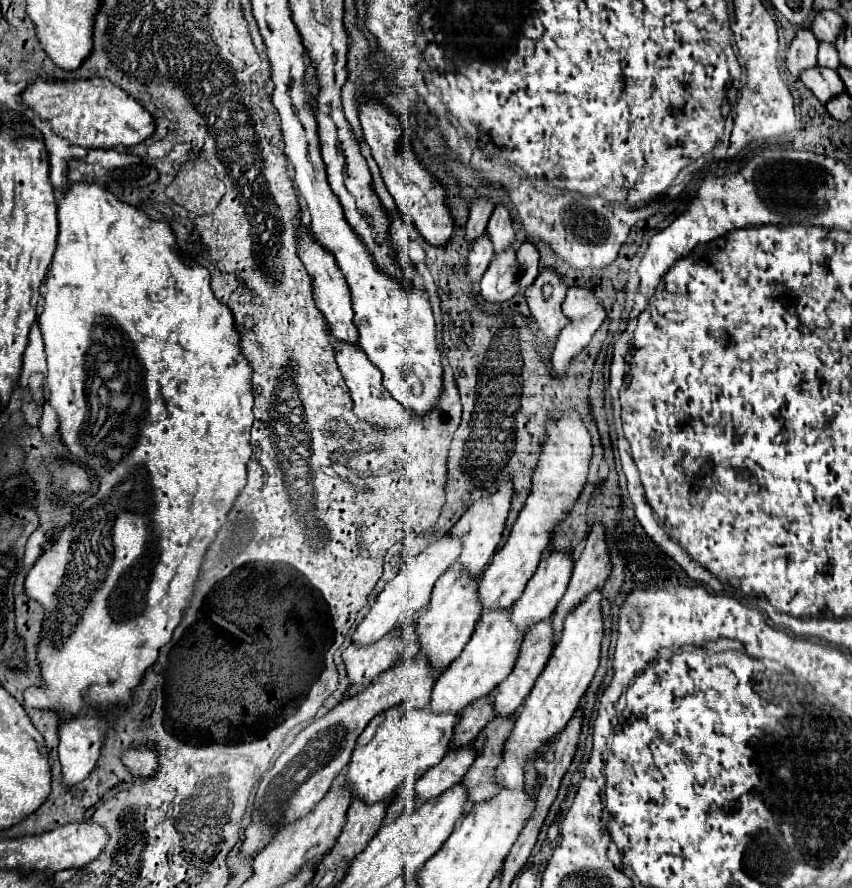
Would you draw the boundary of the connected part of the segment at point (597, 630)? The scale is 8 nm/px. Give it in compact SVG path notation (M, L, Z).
M595 590L565 618L563 634L559 636L553 654L545 666L545 670L539 674L533 690L525 698L523 706L515 714L513 730L505 742L501 764L495 768L495 782L499 788L505 790L523 790L525 788L525 764L533 760L533 756L539 752L541 746L545 746L547 740L557 736L569 720L573 718L581 696L585 694L587 686L591 684L595 670L599 666L599 652L601 652L601 638L603 638L603 622L601 622L601 608L599 608L601 594Z

